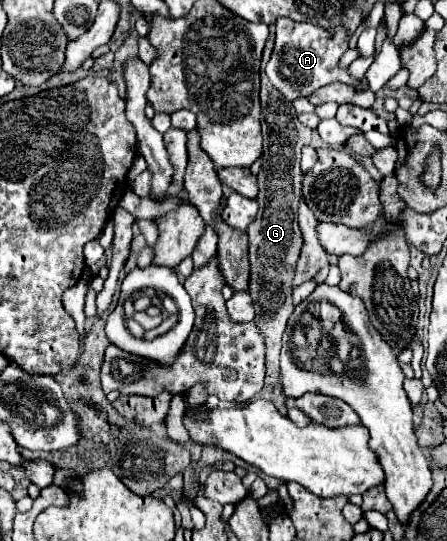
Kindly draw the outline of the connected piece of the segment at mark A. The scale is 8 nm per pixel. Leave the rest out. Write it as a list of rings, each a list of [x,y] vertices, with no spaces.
[[[279,17],[275,27],[277,27],[275,49],[273,49],[271,61],[267,63],[265,73],[267,73],[269,81],[289,101],[293,101],[297,97],[307,97],[315,89],[319,89],[323,85],[329,85],[333,81],[355,85],[349,71],[339,67],[339,59],[349,47],[347,35],[345,35],[343,29],[335,29],[335,33],[333,33],[333,31],[327,31],[327,29],[319,29],[319,27],[311,25],[311,23],[291,21],[287,17]]]

